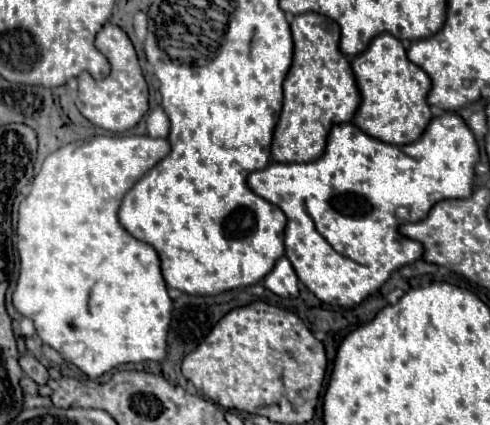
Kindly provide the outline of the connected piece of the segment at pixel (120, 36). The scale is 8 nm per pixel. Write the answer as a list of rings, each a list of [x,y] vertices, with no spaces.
[[[109,22],[97,32],[95,48],[109,60],[111,74],[103,80],[93,80],[89,74],[79,76],[79,98],[77,98],[81,104],[79,110],[91,124],[99,128],[105,128],[111,132],[125,132],[133,128],[149,108],[147,106],[149,92],[137,62],[135,48],[123,30]]]

